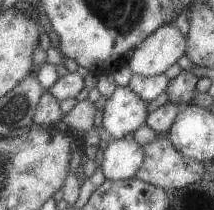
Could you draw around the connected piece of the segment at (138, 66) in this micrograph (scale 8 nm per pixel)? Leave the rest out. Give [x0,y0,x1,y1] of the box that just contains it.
[126,24,187,77]

